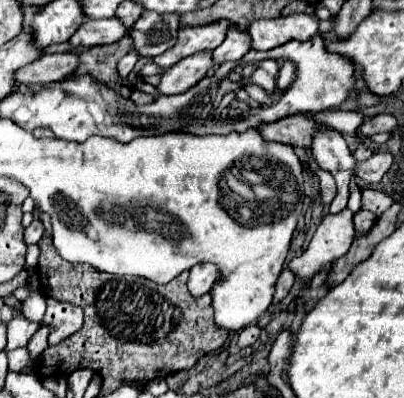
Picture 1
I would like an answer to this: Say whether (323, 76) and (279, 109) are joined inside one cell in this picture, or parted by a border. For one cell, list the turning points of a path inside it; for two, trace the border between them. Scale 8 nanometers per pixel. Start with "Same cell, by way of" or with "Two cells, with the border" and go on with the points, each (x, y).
Same cell, by way of (287, 98)

